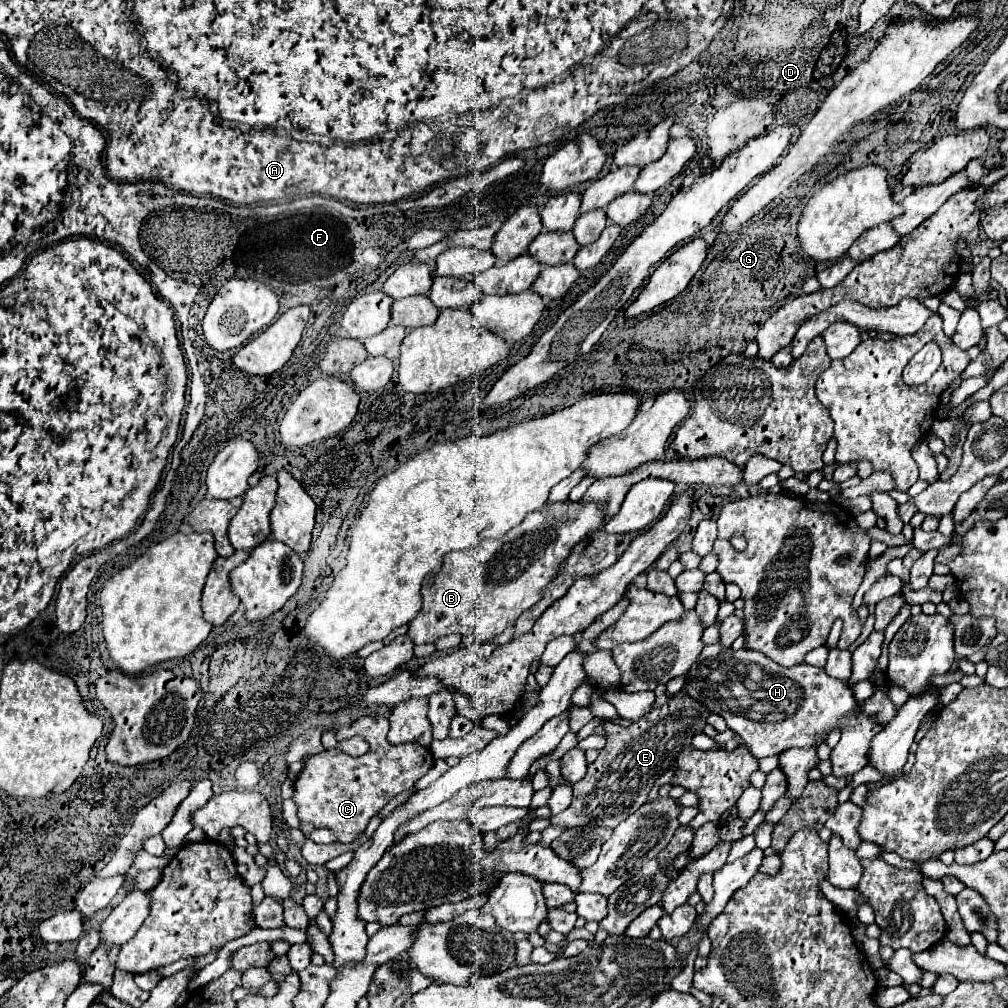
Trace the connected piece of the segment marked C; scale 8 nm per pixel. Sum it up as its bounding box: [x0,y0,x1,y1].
[294,716,434,842]

